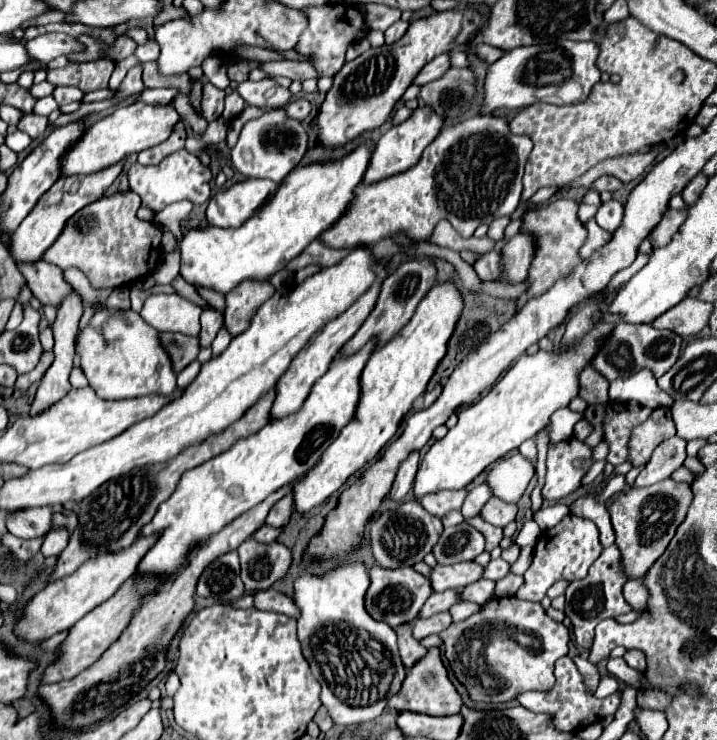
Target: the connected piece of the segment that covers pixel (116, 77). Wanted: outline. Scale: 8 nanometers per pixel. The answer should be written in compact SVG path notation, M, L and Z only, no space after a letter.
M132 55L131 57L127 57L123 60L117 61L115 63L115 69L109 80L109 88L117 89L124 80L128 71L137 64L139 64L139 61L134 55Z

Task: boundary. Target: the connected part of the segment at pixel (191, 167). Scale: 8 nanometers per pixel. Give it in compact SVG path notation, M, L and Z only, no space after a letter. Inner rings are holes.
M180 149L178 153L172 153L170 157L166 157L166 161L160 161L158 165L152 165L152 167L144 167L140 163L134 163L128 171L128 181L130 181L130 189L140 195L142 207L148 207L150 211L158 213L166 205L182 201L182 199L190 199L196 205L208 201L212 171L188 149Z

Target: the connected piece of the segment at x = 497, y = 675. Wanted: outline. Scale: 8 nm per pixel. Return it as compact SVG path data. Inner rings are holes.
M494 597L482 605L478 613L462 623L452 623L440 633L444 641L444 657L450 671L466 685L472 701L480 707L500 707L516 699L522 691L550 689L554 685L554 663L568 653L568 629L550 619L540 603L522 601L518 597ZM514 633L530 633L540 639L540 649L526 649L516 643Z

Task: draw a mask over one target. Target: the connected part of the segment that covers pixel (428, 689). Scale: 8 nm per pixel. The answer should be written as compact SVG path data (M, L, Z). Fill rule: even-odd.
M430 647L426 657L422 661L416 661L406 673L406 679L402 683L402 689L388 699L388 707L396 711L414 711L414 713L428 713L428 715L454 715L460 713L462 697L456 691L454 683L450 681L448 669L442 661L440 647Z

